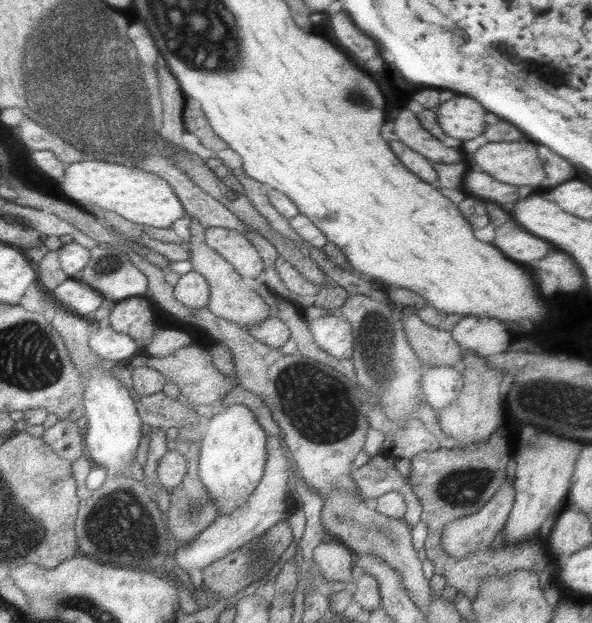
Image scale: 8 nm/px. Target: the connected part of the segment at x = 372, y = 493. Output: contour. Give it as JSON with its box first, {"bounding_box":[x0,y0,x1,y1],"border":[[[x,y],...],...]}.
{"bounding_box":[351,457,415,503],"border":[[[373,457],[369,459],[361,469],[353,469],[351,477],[355,485],[359,487],[359,493],[363,499],[373,503],[373,499],[389,493],[389,491],[399,491],[405,499],[413,499],[415,495],[409,491],[409,481],[403,479],[397,469],[393,467],[393,461],[389,457]]]}

